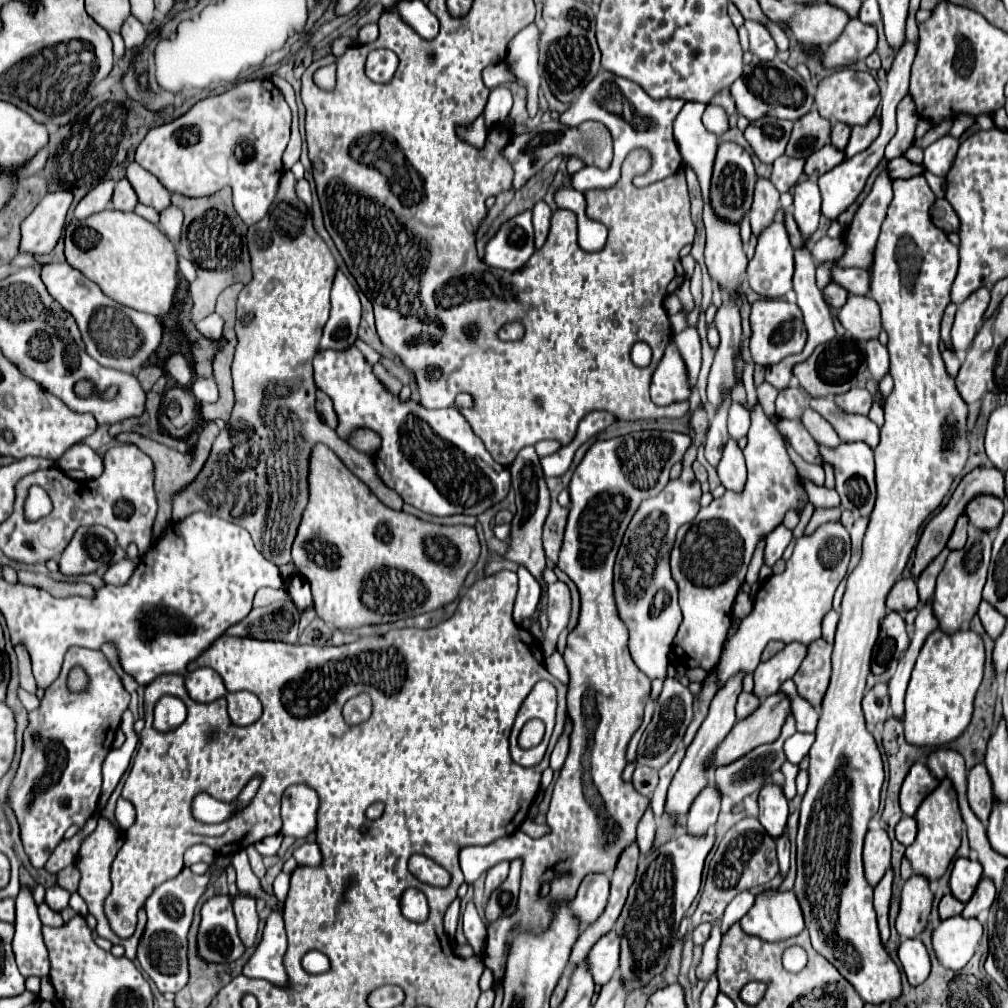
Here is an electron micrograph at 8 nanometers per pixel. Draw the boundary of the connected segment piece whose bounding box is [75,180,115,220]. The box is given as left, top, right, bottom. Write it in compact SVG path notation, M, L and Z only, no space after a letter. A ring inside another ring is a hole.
M101 182L97 188L93 188L75 208L75 218L83 220L89 218L91 214L97 214L101 210L107 210L113 198L113 190L115 190L115 182Z

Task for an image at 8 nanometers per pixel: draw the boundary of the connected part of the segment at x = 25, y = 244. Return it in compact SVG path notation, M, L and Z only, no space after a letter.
M67 190L47 194L21 224L21 252L35 256L51 252L61 238L71 204L73 194Z

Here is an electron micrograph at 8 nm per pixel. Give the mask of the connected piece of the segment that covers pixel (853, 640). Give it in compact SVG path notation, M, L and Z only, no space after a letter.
M923 176L897 178L893 182L893 192L895 198L889 206L875 250L871 298L879 302L883 330L889 334L887 350L891 356L891 376L895 386L885 402L885 424L881 426L881 442L875 448L877 502L869 516L869 526L863 540L863 556L857 568L847 576L847 588L841 600L841 620L835 634L831 684L823 698L815 742L809 750L809 786L801 802L797 834L797 880L793 888L795 896L799 898L813 948L823 954L847 982L855 986L865 1002L871 1004L881 1004L897 998L901 994L901 976L899 968L889 958L879 940L879 928L871 902L873 886L863 876L863 836L871 816L875 816L879 810L879 794L883 788L885 772L875 738L865 728L861 700L865 696L867 676L871 674L871 654L879 638L879 626L887 614L887 594L903 574L911 552L919 542L921 524L941 504L953 484L953 478L965 468L971 438L967 426L969 406L963 402L955 386L955 378L947 372L939 350L939 326L943 310L951 300L951 286L959 266L959 248L951 244L947 234L931 222L929 208L935 202L935 194Z

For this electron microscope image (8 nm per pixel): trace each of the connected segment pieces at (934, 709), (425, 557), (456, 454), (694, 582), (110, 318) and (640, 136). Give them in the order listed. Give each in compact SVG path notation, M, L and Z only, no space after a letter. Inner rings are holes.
M935 630L913 668L905 698L905 740L911 746L945 746L959 738L971 722L973 698L983 678L983 640L973 630L959 630L953 636Z
M317 444L313 448L313 456L311 456L311 468L309 468L309 504L303 512L303 520L297 532L297 538L293 542L293 562L299 570L299 574L311 584L311 592L313 592L313 604L317 610L317 616L323 618L327 624L333 624L335 628L361 628L367 624L385 624L385 622L395 622L395 620L403 620L403 618L411 618L411 616L419 616L425 612L433 612L437 608L443 608L445 604L453 602L461 588L463 582L467 578L467 574L471 572L471 568L475 566L477 558L481 554L481 542L479 536L475 532L475 528L471 526L445 526L445 524L431 524L427 520L421 520L413 514L405 514L405 512L397 512L391 510L389 506L383 506L383 502L379 502L379 498L375 498L375 494L371 494L369 486L365 482L359 482L359 478L355 478L347 466L343 462L339 462L339 456L329 450L323 444Z
M355 346L343 352L321 350L313 360L313 368L317 388L333 400L339 416L337 434L341 438L347 438L359 426L379 432L383 440L375 456L379 478L389 488L393 482L403 502L435 516L479 516L507 498L511 474L505 466L491 460L491 454L459 412L463 408L459 400L457 406L445 410L425 410L415 400L399 402L375 378L371 366Z
M761 406L751 412L747 438L749 442L743 450L747 460L745 488L739 494L727 490L721 498L701 508L695 520L679 528L671 552L671 572L679 586L679 606L683 610L683 622L675 636L673 652L687 668L705 668L711 672L717 666L731 626L731 606L739 584L745 580L755 544L783 522L789 508L797 510L801 498L807 504L797 470L785 450L783 436L763 414Z
M47 264L41 270L41 278L49 294L75 318L81 338L87 346L87 354L101 366L115 368L127 374L137 374L141 366L151 358L151 354L161 346L163 326L161 322L145 312L137 312L123 306L103 294L103 290L91 282L83 272L75 270L71 264Z
M601 70L585 88L583 94L579 96L577 104L573 102L571 108L567 112L561 114L561 122L567 126L579 126L585 120L599 120L603 122L611 134L613 134L613 164L609 170L599 170L595 166L587 166L581 168L575 176L573 176L573 188L579 192L587 192L587 190L609 190L611 186L615 186L621 178L621 164L625 154L629 154L633 148L645 146L651 154L653 154L653 166L647 174L643 176L635 176L633 184L637 188L649 186L653 182L659 182L671 174L675 174L681 168L681 154L675 146L673 140L673 122L679 114L679 110L683 108L683 100L675 100L675 98L663 98L663 100L653 100L651 96L647 96L639 84L619 78L615 74L607 74L605 70Z

